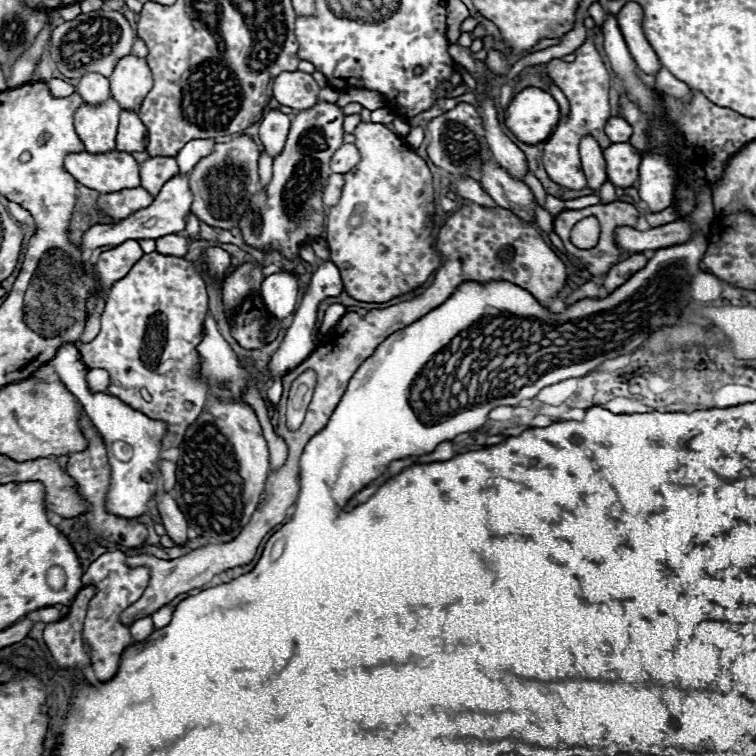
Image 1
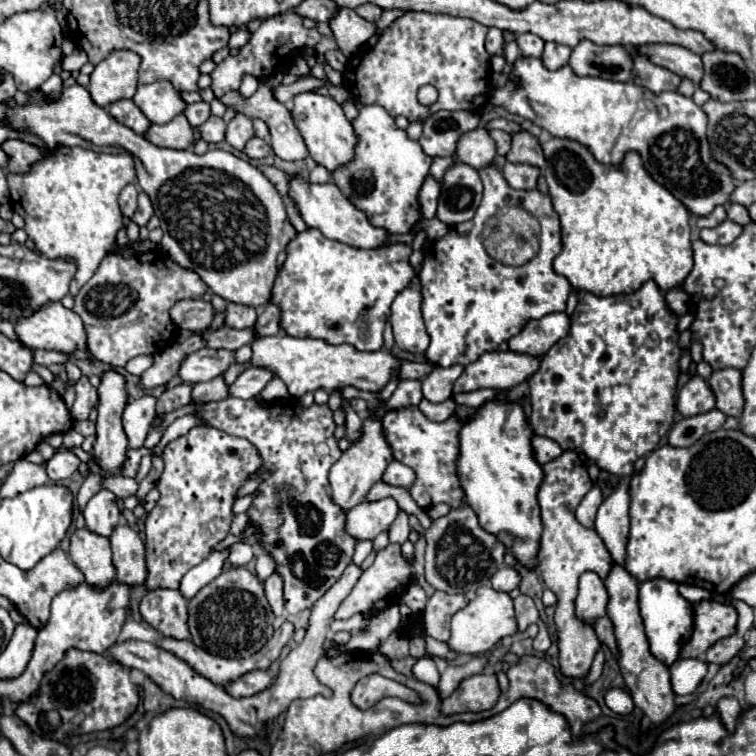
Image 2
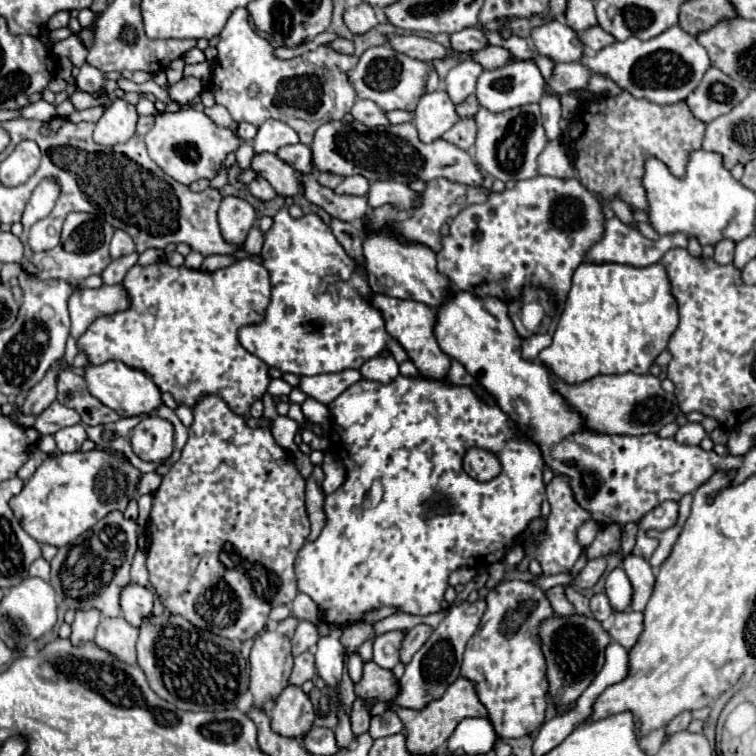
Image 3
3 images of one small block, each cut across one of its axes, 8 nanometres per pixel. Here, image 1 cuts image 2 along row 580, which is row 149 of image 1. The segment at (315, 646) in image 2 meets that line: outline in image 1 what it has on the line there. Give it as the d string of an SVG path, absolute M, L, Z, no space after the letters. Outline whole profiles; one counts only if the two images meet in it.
M342 144L342 146L332 154L332 158L330 158L330 168L332 168L332 172L344 174L344 172L348 172L348 168L354 168L354 166L358 164L358 160L360 160L360 154L358 154L356 146L354 146L354 144Z

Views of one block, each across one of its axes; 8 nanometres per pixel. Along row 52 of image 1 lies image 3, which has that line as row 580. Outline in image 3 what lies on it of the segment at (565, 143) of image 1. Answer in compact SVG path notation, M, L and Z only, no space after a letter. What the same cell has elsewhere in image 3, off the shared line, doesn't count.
M606 556L588 560L586 568L576 576L574 584L576 584L578 588L592 588L592 586L602 578L604 570L606 570Z

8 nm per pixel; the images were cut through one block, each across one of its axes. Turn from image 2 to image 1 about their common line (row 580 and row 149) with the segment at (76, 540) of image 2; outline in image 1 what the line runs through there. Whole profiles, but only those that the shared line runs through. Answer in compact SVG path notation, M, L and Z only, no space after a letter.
M114 98L102 104L86 104L76 110L74 126L76 134L84 142L88 152L110 152L116 148L116 128L118 128L120 106Z

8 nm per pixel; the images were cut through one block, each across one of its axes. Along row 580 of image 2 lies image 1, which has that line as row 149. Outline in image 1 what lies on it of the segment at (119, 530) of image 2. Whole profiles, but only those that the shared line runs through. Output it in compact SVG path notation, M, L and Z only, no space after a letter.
M134 110L120 112L120 126L116 136L116 148L122 152L142 152L146 150L146 128Z

